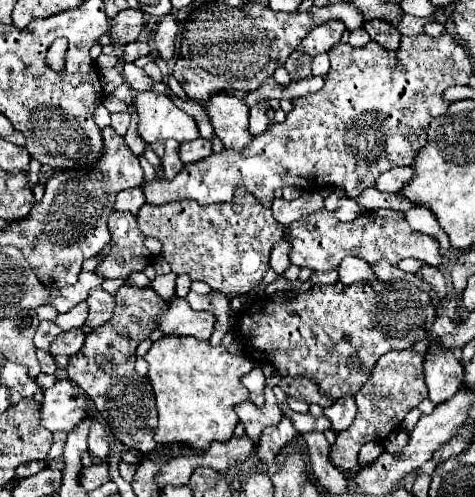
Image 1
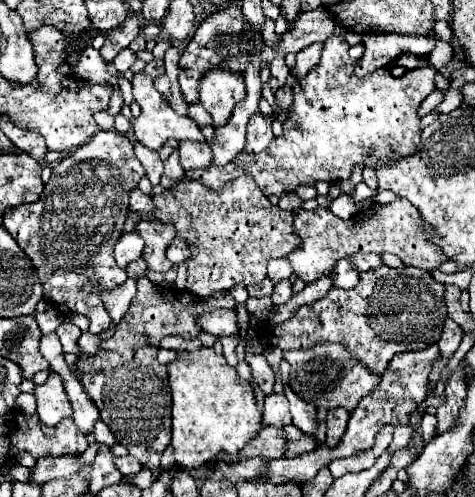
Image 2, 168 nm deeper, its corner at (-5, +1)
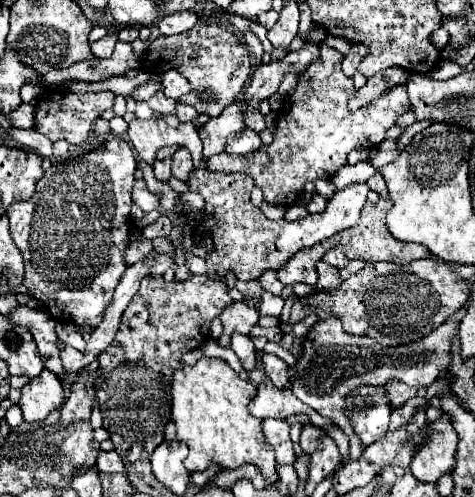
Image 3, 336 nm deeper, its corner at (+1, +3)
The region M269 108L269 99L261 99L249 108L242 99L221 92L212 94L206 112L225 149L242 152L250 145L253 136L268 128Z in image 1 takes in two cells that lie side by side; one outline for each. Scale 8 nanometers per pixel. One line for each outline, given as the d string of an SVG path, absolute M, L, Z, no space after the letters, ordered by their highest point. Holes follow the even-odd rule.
M226 92L212 94L206 112L225 149L242 152L250 145L253 140L249 132L250 108L242 99Z
M261 99L257 105L250 108L249 132L252 136L258 136L265 132L269 126L269 99Z

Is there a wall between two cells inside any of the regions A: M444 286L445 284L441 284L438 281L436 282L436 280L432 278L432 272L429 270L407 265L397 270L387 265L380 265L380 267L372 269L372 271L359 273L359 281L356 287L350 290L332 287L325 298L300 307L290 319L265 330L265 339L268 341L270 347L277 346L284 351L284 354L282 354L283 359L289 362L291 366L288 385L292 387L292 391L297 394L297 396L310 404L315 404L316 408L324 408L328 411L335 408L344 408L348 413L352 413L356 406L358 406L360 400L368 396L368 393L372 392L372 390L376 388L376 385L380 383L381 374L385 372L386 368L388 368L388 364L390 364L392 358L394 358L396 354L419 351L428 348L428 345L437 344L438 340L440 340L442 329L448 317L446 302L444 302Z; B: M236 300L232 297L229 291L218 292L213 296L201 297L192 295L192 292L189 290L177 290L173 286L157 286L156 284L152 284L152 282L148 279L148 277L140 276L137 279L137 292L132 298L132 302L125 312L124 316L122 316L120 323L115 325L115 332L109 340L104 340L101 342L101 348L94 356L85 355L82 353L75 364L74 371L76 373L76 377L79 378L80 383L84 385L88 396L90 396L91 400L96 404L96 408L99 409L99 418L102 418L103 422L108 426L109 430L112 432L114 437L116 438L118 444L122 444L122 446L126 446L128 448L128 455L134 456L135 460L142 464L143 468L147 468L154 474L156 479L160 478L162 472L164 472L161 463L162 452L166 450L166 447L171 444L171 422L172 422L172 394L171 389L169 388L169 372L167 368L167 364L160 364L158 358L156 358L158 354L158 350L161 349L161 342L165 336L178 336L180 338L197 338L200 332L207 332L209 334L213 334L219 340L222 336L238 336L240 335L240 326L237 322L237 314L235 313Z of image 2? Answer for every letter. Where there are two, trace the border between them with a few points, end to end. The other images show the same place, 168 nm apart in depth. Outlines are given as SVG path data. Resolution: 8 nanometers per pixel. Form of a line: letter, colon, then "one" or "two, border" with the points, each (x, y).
A: two, border (284, 351), (286, 349), (311, 347), (321, 342), (339, 342), (366, 366), (380, 375)
B: two, border (233, 309), (216, 308), (206, 311), (196, 321), (202, 329)

